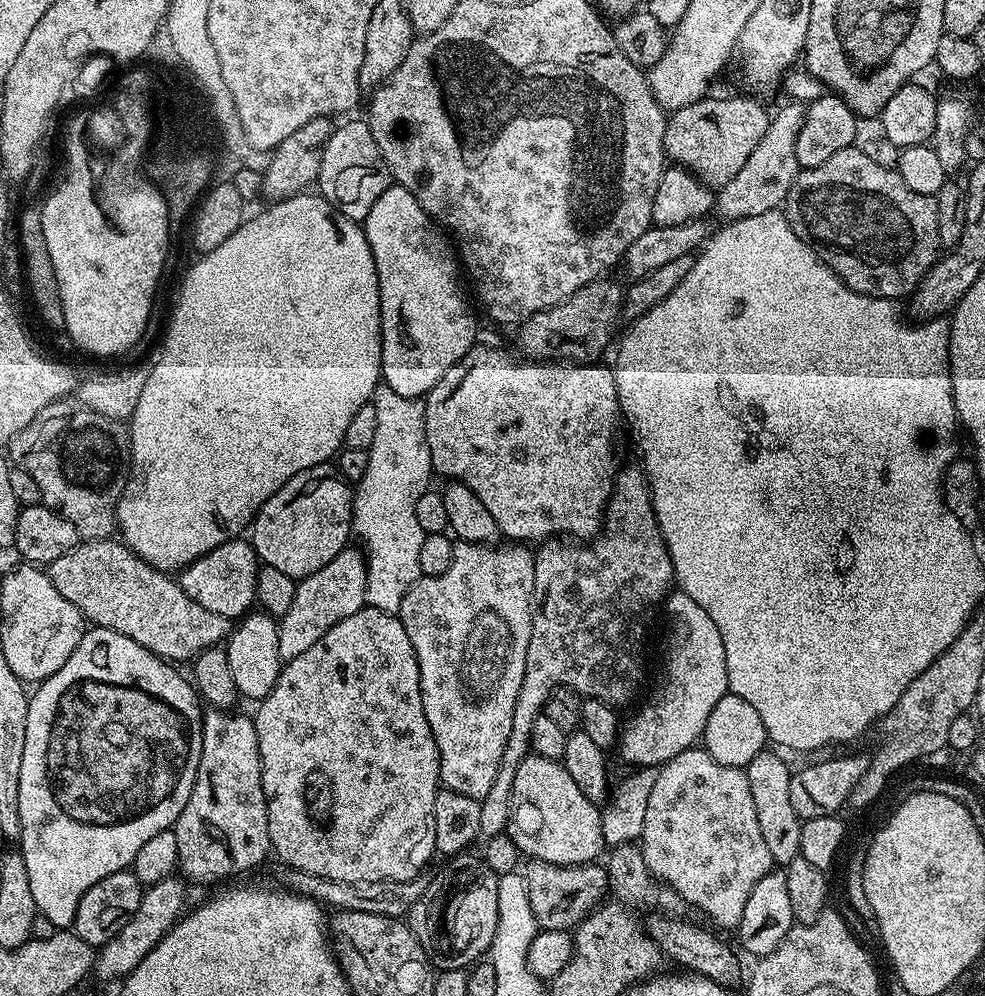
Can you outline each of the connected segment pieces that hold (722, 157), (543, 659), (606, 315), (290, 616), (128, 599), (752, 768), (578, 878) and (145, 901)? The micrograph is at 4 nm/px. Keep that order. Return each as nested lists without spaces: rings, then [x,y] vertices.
[[[728,96],[725,100],[705,98],[668,116],[664,135],[664,155],[673,165],[687,168],[700,183],[718,190],[738,170],[742,170],[746,158],[754,151],[754,146],[762,142],[768,129],[769,109],[764,109],[756,100],[746,100],[742,96]]]
[[[640,466],[621,467],[617,471],[612,485],[612,498],[606,509],[606,519],[602,531],[595,539],[579,544],[552,538],[541,543],[539,548],[540,552],[535,553],[530,646],[526,650],[522,690],[514,708],[514,726],[510,730],[498,778],[494,780],[490,794],[480,801],[480,836],[484,838],[501,835],[507,829],[512,815],[512,787],[518,774],[518,766],[530,754],[534,722],[545,711],[548,700],[557,690],[567,690],[577,697],[601,700],[613,706],[628,704],[635,698],[636,691],[644,680],[644,635],[648,632],[648,615],[663,605],[674,584],[670,550],[656,520],[648,477]]]
[[[608,278],[582,286],[561,304],[536,312],[519,325],[516,340],[525,357],[536,362],[592,362],[612,340],[612,323],[621,315],[625,289],[611,284]]]
[[[359,547],[344,548],[322,570],[305,576],[299,581],[294,594],[294,603],[286,614],[278,620],[278,654],[281,661],[287,662],[298,658],[305,650],[310,650],[326,630],[338,626],[342,618],[350,618],[359,608],[365,607],[368,595],[368,562]]]
[[[81,539],[80,543],[66,550],[62,558],[54,558],[54,562],[47,564],[46,573],[55,590],[78,608],[89,625],[114,630],[138,642],[138,646],[150,650],[162,660],[191,661],[199,652],[223,645],[230,635],[229,620],[222,614],[206,610],[206,606],[198,606],[198,602],[194,602],[194,598],[190,598],[190,594],[182,590],[179,579],[150,566],[119,539]]]
[[[771,750],[760,752],[748,763],[746,771],[750,782],[750,794],[754,797],[754,811],[758,813],[758,827],[762,829],[762,839],[766,841],[766,846],[770,849],[772,863],[776,866],[786,866],[794,862],[794,858],[800,854],[802,821],[798,814],[794,814],[794,805],[790,802],[790,778],[793,769],[788,768],[787,762],[779,756],[781,753],[776,752],[771,752]]]
[[[529,859],[522,868],[526,878],[526,890],[530,894],[530,910],[534,910],[537,925],[543,930],[575,929],[580,921],[605,903],[610,892],[608,869],[603,863],[578,866],[554,866],[550,862]]]
[[[173,874],[158,883],[149,885],[143,891],[141,902],[133,916],[124,924],[120,932],[99,947],[94,965],[95,975],[98,974],[104,980],[116,978],[122,980],[141,964],[142,958],[167,932],[171,931],[173,924],[181,917],[186,894],[183,883],[185,884],[185,881],[181,877]]]

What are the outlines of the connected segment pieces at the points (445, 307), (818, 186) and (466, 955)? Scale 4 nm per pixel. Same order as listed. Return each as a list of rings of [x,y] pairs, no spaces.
[[[393,183],[392,187],[387,188],[382,194],[382,198],[378,198],[378,202],[374,202],[374,206],[370,206],[370,214],[366,214],[362,227],[368,239],[370,254],[374,254],[374,266],[378,270],[378,282],[380,283],[380,337],[382,338],[382,366],[380,370],[383,383],[394,390],[396,394],[402,394],[408,400],[423,398],[436,385],[438,378],[442,378],[442,374],[446,374],[446,370],[450,366],[454,366],[454,362],[461,360],[477,343],[476,320],[472,317],[472,308],[468,305],[467,298],[464,297],[463,286],[460,285],[460,276],[462,280],[461,261],[458,259],[449,237],[437,227],[432,217],[426,214],[426,210],[422,210],[418,198],[414,198],[414,194],[410,194],[410,190],[406,190],[398,183]]]
[[[853,146],[846,150],[838,150],[829,160],[822,162],[822,166],[803,169],[788,191],[788,197],[784,199],[782,211],[786,219],[790,222],[794,234],[798,234],[798,238],[802,238],[802,242],[806,242],[810,245],[820,261],[823,262],[841,282],[846,286],[850,286],[850,290],[861,292],[867,296],[878,296],[893,302],[899,301],[899,296],[904,296],[904,298],[911,297],[916,287],[919,286],[920,279],[932,269],[932,265],[936,263],[942,252],[942,245],[938,238],[938,206],[936,205],[936,197],[918,194],[914,190],[910,190],[910,186],[906,186],[906,182],[902,182],[902,178],[896,172],[895,167],[888,165],[887,168],[886,165],[879,164],[874,157],[867,156],[867,154],[860,149],[860,146]]]
[[[461,854],[451,857],[448,864],[436,877],[427,881],[420,900],[414,902],[410,913],[410,924],[416,933],[422,950],[426,950],[428,960],[433,969],[454,971],[467,969],[481,959],[480,956],[489,951],[494,942],[494,934],[498,930],[498,882],[500,877],[490,870],[490,866],[479,855]]]

